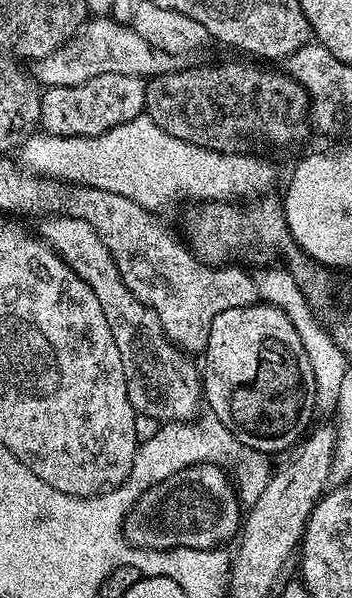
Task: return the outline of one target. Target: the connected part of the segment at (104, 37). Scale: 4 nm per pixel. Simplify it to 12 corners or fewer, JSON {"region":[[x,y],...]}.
{"region":[[108,16],[41,60],[44,86],[98,74],[151,78],[189,67]]}

